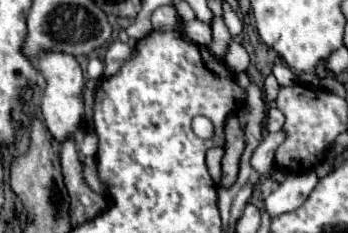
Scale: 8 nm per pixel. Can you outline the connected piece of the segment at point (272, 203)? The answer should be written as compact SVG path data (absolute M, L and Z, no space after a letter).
M315 171L287 175L285 181L279 183L279 187L265 199L269 207L269 215L289 213L301 207L317 183L319 183L319 175Z

